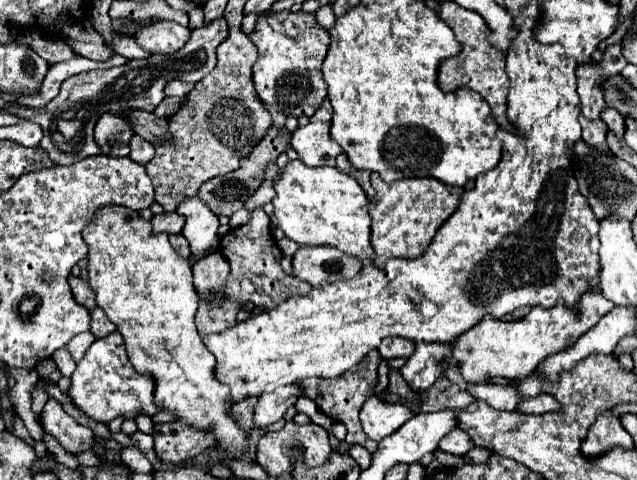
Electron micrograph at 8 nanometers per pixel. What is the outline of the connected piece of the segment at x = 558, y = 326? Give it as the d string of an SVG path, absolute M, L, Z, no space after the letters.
M596 291L584 293L574 309L566 307L560 301L554 309L532 309L524 319L510 323L494 317L484 317L474 329L462 333L458 341L452 341L454 349L450 351L450 357L442 361L442 373L446 373L450 367L456 367L466 383L488 383L494 377L526 377L544 357L570 347L580 335L592 329L612 309L614 303L608 301L600 291Z

